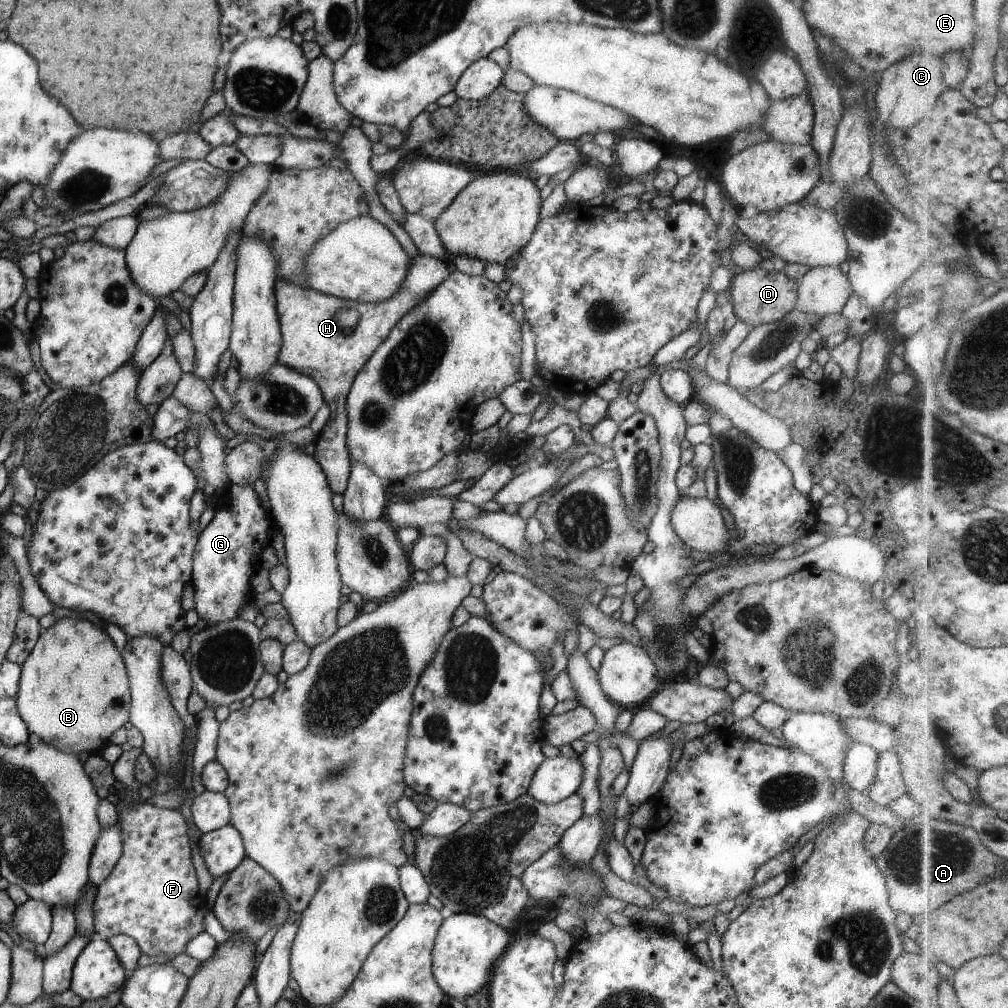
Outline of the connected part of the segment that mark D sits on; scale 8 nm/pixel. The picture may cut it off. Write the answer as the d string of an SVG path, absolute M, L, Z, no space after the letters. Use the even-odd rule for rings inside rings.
M766 267L751 268L732 275L731 284L727 290L727 298L731 310L738 320L753 327L765 322L777 322L787 312L798 306L797 283L791 282L782 271L774 271Z

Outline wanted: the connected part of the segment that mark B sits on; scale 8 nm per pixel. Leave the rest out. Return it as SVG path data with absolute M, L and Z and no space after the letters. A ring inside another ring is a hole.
M59 618L54 624L51 624L47 629L42 630L33 645L33 648L29 651L27 658L20 665L21 672L18 680L18 687L15 697L17 712L21 715L21 720L25 721L28 725L28 731L35 736L40 738L41 742L46 745L53 747L54 749L67 750L69 752L78 755L79 752L87 752L89 755L94 755L97 750L101 747L107 745L107 739L115 730L123 727L129 720L129 703L130 703L130 690L129 690L129 680L127 678L127 671L125 670L124 662L120 652L115 648L113 642L107 633L101 628L97 628L93 622L87 621L87 619L82 618L82 620L74 618Z

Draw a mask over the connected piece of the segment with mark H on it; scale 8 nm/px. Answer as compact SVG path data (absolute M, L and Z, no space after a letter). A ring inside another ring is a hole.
M419 253L409 262L407 276L399 284L397 292L393 296L389 296L387 300L374 303L340 299L315 292L311 288L293 286L289 282L283 282L280 278L275 279L273 296L275 296L275 314L277 315L281 334L281 350L277 354L277 363L312 378L320 388L324 404L329 407L330 414L315 438L315 448L312 456L313 460L323 470L323 474L327 478L327 484L329 484L329 488L333 494L342 495L345 492L349 473L351 472L349 454L347 454L347 448L345 448L345 432L347 432L345 401L355 374L365 364L365 361L369 360L377 345L385 340L385 337L391 332L391 328L399 322L399 319L404 314L407 314L411 308L417 306L422 300L425 300L441 284L441 281L447 278L451 269L446 260L439 260L439 258Z

